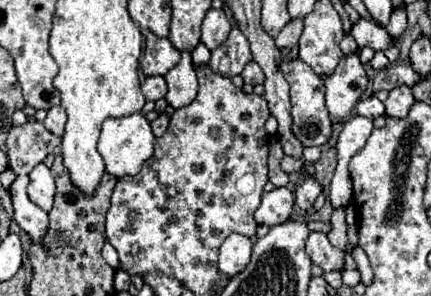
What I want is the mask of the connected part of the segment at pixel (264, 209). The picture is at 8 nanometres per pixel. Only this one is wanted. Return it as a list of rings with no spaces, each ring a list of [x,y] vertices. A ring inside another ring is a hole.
[[[276,187],[274,191],[262,195],[262,203],[254,213],[256,223],[266,227],[280,225],[290,219],[292,207],[294,207],[294,193],[286,187]]]

